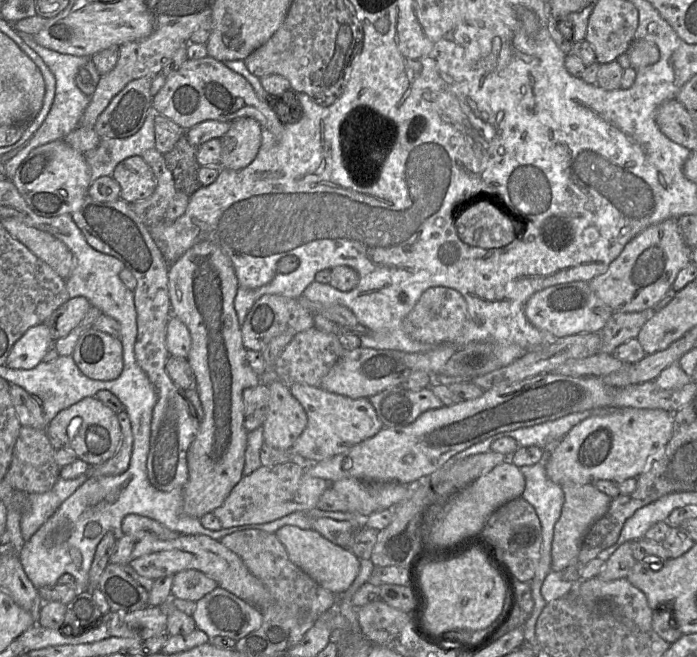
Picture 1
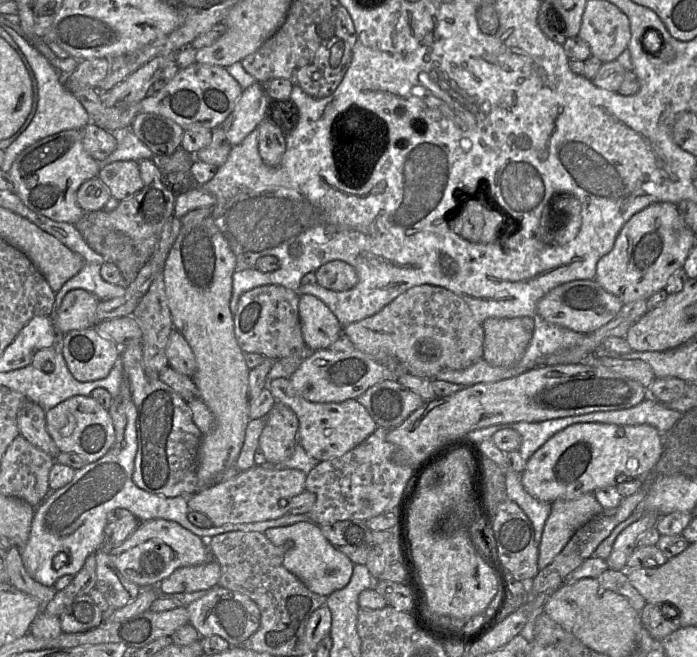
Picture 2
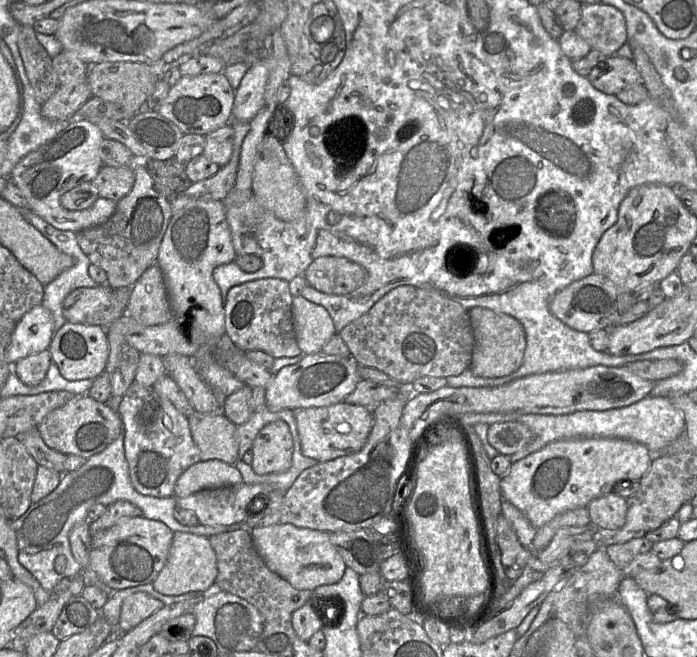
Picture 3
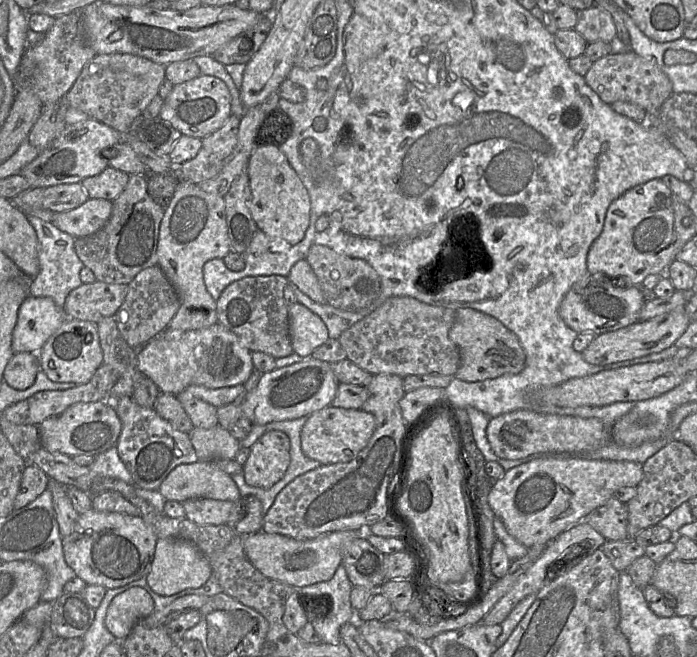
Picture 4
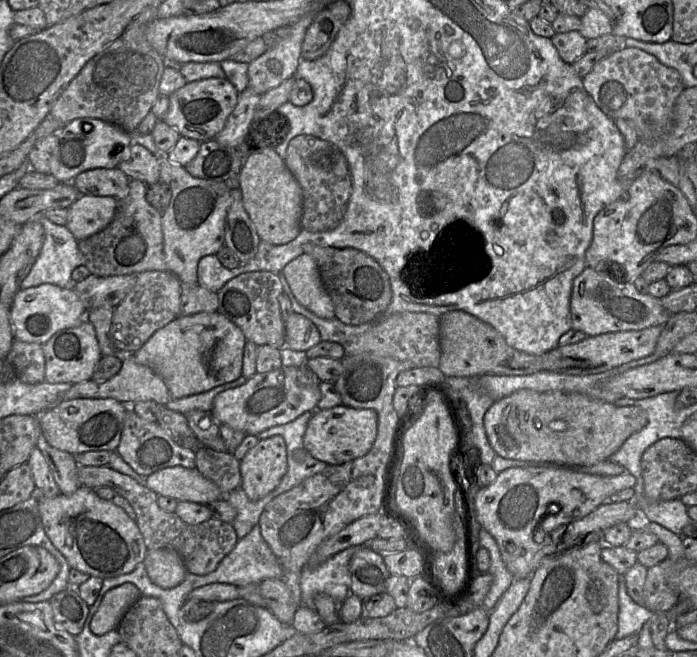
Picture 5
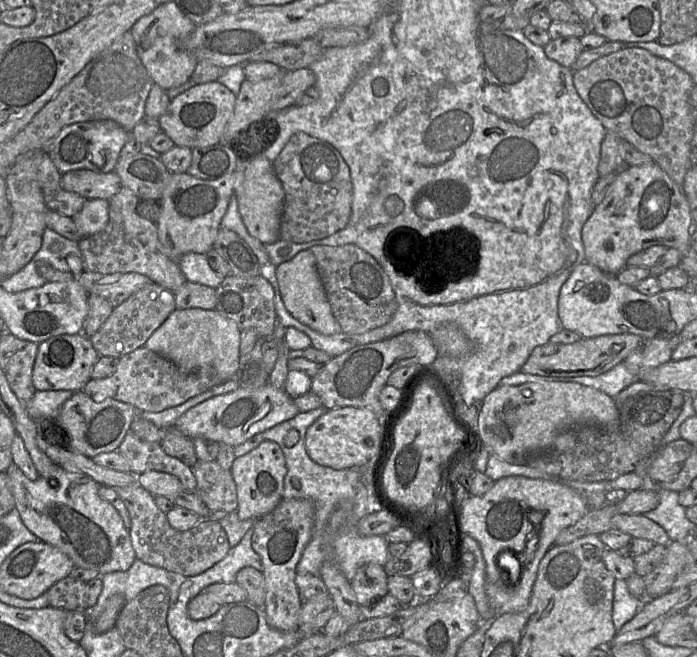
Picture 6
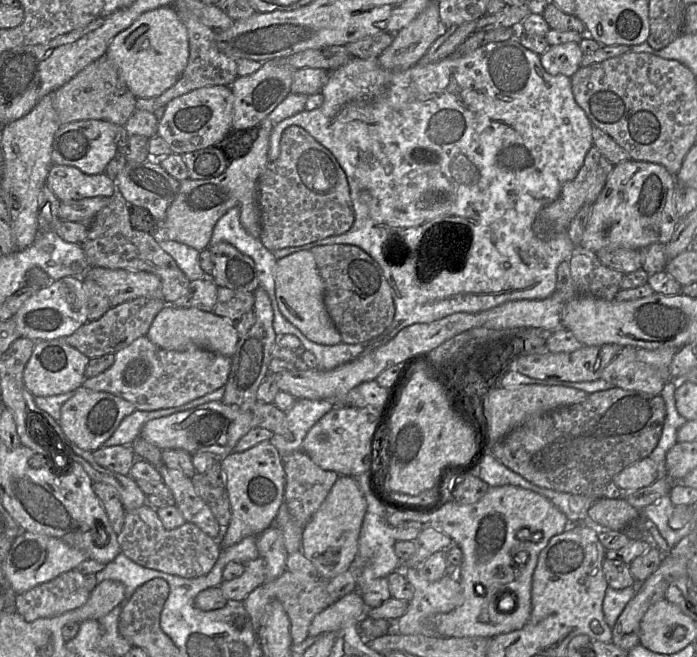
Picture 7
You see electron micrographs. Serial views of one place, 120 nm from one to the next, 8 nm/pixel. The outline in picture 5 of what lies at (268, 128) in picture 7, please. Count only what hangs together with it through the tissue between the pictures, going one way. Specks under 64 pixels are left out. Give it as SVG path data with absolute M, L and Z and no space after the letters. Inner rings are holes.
M167 153L157 158L160 163L160 180L171 190L169 205L161 216L167 271L174 274L181 283L198 285L197 268L200 259L216 255L225 245L224 225L231 188L225 182L193 177L183 166L169 161Z

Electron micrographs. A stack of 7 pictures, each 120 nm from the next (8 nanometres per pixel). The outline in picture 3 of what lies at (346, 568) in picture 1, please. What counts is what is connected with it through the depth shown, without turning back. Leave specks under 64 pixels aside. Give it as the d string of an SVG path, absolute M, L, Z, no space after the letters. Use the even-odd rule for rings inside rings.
M290 523L254 527L250 532L253 544L267 567L298 590L314 590L342 579L347 565L332 545L329 533L297 527Z

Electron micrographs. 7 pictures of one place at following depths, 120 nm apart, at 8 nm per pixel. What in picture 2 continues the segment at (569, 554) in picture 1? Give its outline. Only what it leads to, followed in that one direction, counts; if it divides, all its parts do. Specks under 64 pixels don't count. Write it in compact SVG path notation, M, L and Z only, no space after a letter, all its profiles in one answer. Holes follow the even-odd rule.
M593 493L575 499L557 499L545 523L539 544L538 568L544 569L563 550L574 533L602 512Z

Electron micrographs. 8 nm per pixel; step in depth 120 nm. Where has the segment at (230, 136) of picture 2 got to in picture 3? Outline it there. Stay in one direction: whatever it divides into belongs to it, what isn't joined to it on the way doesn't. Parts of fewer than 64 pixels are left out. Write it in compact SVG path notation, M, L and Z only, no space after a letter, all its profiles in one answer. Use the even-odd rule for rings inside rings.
M264 62L250 66L235 91L232 120L249 123L263 105L269 70Z

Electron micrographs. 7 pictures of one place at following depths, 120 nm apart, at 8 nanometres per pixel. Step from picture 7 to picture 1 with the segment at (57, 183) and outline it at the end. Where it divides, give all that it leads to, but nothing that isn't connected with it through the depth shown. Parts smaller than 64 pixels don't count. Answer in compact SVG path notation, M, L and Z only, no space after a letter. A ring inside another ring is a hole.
M132 156L121 161L112 174L121 187L120 199L134 203L150 197L156 189L156 179L142 156Z

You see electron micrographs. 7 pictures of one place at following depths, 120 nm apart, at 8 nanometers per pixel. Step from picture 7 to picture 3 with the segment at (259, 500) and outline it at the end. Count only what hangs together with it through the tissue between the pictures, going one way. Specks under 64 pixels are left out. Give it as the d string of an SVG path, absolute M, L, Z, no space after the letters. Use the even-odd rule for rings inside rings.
M277 420L263 427L254 439L251 467L258 475L283 473L292 465L293 437L288 424Z

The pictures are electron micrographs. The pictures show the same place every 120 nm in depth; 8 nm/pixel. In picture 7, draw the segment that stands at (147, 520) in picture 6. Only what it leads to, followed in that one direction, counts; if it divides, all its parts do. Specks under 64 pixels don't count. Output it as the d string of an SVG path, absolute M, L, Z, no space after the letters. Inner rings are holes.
M146 505L125 511L118 542L121 552L140 566L188 579L206 575L222 551L219 539L210 537L192 523L186 522L171 530L164 528L156 510Z

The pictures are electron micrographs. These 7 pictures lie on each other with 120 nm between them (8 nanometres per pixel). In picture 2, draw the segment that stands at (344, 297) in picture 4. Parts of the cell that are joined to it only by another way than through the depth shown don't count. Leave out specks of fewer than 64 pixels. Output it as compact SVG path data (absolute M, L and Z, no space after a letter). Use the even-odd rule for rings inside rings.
M341 260L323 264L314 273L317 284L332 291L347 291L358 283L356 269Z

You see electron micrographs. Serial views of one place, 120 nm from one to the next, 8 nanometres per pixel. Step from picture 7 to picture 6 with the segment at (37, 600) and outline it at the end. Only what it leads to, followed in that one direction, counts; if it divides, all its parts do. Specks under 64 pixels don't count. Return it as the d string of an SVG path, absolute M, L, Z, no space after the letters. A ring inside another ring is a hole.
M70 575L52 585L47 591L49 606L66 611L85 612L86 585Z

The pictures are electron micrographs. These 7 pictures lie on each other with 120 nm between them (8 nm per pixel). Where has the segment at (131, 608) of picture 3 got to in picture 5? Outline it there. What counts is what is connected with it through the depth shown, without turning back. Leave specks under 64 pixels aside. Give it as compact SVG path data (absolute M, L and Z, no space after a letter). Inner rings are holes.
M124 584L110 590L92 618L92 633L103 636L117 630L126 612L141 596L139 589L133 584Z

